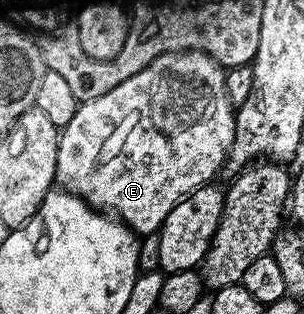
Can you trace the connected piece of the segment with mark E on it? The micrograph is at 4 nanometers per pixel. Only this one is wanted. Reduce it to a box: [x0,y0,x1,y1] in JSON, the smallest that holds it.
[55,51,236,237]

